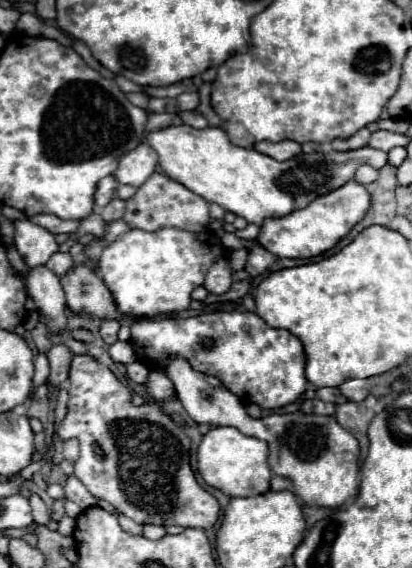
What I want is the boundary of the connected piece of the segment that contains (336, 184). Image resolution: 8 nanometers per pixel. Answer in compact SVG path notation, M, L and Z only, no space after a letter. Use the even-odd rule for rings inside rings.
M187 124L149 132L147 142L159 154L159 166L169 178L181 182L207 202L215 202L227 212L233 212L257 226L261 226L267 218L281 218L305 208L311 200L341 188L353 180L355 170L361 164L371 164L377 170L387 164L387 152L369 146L347 152L299 154L291 160L277 162L253 148L239 148L231 144L221 128L195 130Z

